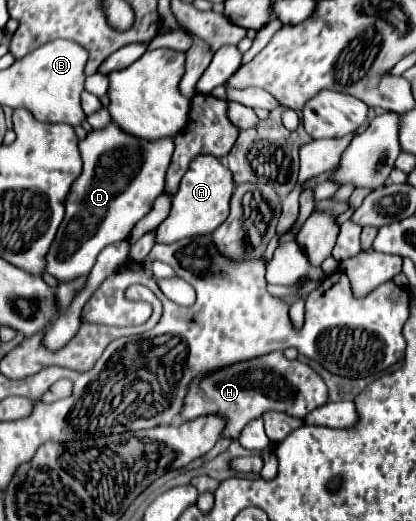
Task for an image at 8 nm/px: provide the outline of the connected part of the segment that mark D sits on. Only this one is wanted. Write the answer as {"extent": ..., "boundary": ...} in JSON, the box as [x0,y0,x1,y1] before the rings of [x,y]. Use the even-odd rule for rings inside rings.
{"extent":[46,124,174,282],"boundary":[[[116,124],[92,130],[80,142],[84,170],[66,200],[66,216],[46,256],[46,272],[58,282],[70,282],[92,270],[100,250],[112,242],[126,240],[138,220],[164,192],[164,176],[174,152],[172,138],[146,142],[126,136]]]}

